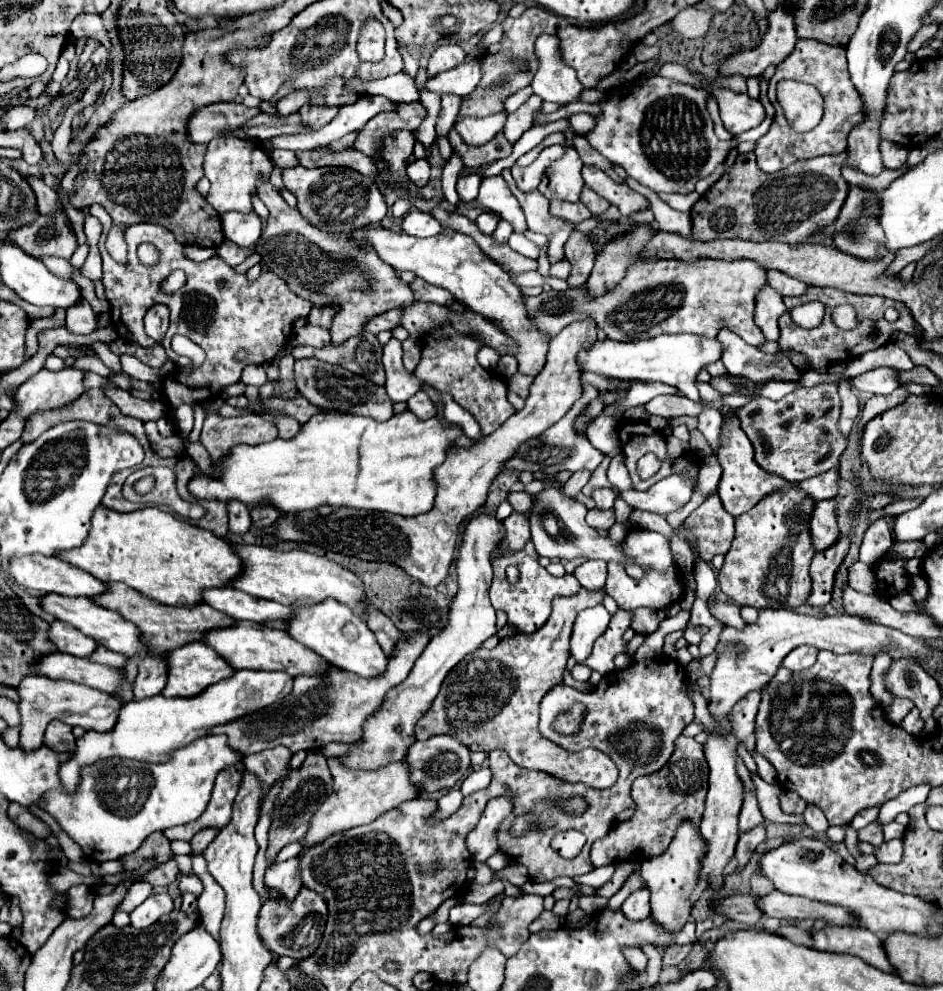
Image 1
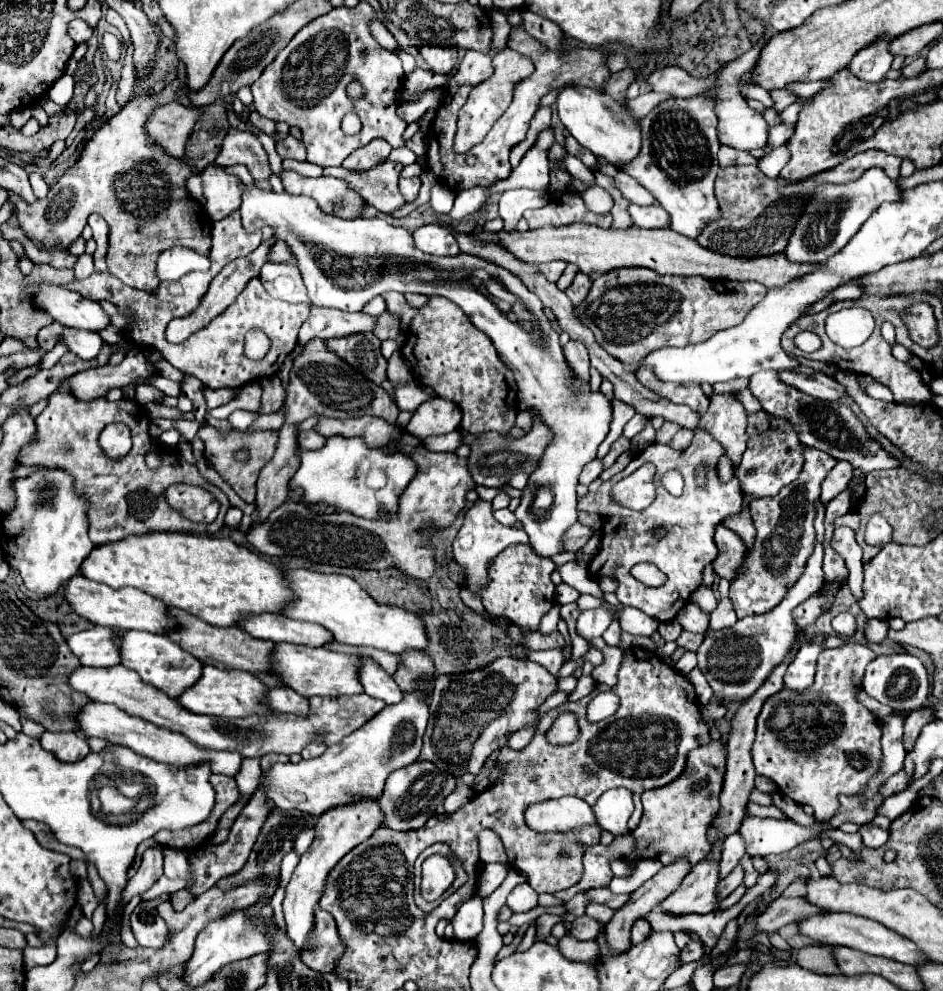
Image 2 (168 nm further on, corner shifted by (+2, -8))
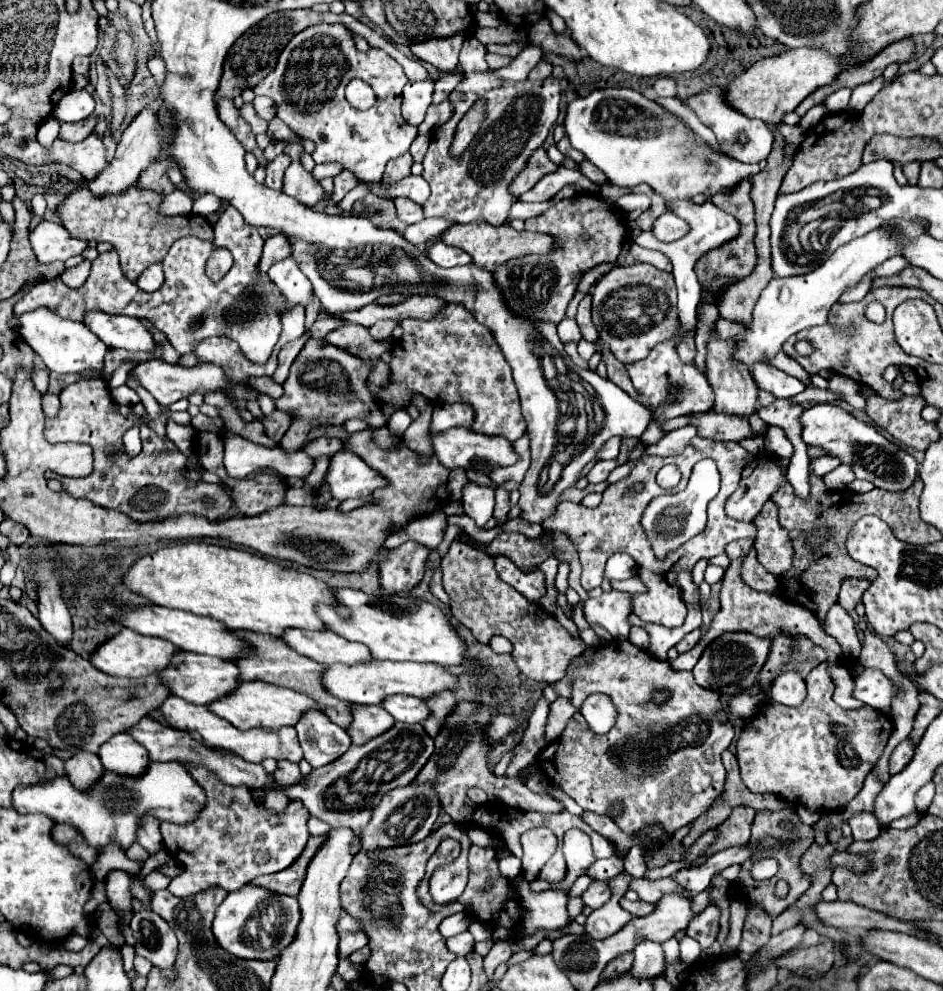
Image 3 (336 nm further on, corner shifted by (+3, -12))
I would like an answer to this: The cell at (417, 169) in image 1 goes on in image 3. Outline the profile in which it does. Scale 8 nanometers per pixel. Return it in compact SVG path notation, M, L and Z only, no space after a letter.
M396 197L396 199L394 199L394 205L396 205L396 211L398 211L398 217L400 217L404 223L408 223L408 225L418 223L418 221L424 219L422 207L420 207L418 203L406 199L406 197Z

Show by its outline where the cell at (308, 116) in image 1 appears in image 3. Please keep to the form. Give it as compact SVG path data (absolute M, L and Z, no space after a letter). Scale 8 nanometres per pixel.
M282 153L282 155L278 155L274 161L270 161L268 165L266 165L266 181L264 181L264 185L266 187L272 187L272 189L276 189L276 191L280 191L282 189L282 177L284 177L284 171L286 171L286 167L290 165L290 157L286 155L286 153Z

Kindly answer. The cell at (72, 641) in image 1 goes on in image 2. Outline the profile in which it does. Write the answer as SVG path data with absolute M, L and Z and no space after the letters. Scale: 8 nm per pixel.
M93 627L89 631L75 633L67 639L71 651L87 667L113 667L121 663L119 645L115 643L117 629Z

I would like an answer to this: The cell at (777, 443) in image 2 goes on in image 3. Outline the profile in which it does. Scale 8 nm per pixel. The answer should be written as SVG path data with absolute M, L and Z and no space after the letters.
M764 453L756 469L740 481L740 487L728 499L726 513L742 521L752 521L766 499L770 499L786 483L788 479L784 467L778 463L778 457L772 453Z

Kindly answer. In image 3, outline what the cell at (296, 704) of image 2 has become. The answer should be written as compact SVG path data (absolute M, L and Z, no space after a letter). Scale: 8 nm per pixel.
M306 711L296 723L298 739L304 749L304 759L312 767L322 767L340 757L352 743L348 733L332 723L324 713Z

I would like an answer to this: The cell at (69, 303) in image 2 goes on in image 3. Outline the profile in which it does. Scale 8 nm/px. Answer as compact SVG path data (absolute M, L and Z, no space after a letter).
M86 311L84 325L92 333L96 333L108 347L120 347L128 351L152 351L156 345L148 329L138 319L128 315Z

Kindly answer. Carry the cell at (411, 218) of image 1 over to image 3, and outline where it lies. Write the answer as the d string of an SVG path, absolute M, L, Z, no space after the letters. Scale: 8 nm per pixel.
M432 237L424 243L424 253L438 265L438 267L456 267L468 265L472 259L462 249L446 245L440 237Z

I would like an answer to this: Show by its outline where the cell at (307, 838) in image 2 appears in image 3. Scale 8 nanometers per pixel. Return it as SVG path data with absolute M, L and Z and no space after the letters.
M310 817L308 819L308 833L314 837L314 835L326 835L328 833L328 825L324 823L324 821L320 821L320 819L316 819L316 817Z

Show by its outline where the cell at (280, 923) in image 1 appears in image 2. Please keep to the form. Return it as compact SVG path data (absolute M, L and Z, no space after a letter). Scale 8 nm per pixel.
M323 909L315 911L315 927L311 933L311 941L315 949L301 953L303 963L319 973L331 973L335 969L335 963L341 959L341 953L345 951L345 943L337 933L337 925L331 913Z

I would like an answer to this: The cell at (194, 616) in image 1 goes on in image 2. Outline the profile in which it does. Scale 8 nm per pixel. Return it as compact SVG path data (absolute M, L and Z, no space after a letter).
M171 607L169 611L173 613L173 617L179 623L179 629L169 633L169 637L175 643L179 643L185 651L189 651L191 655L195 655L197 659L201 659L207 665L213 665L219 669L243 669L243 671L249 671L249 673L261 677L261 681L267 687L281 687L281 681L277 681L277 677L273 677L273 673L269 673L269 653L273 653L275 643L257 639L257 637L245 633L245 629L241 629L241 627L209 625L207 621L199 621L191 613L185 613L175 607Z

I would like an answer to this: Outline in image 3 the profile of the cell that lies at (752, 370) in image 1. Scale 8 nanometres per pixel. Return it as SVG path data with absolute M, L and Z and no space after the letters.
M832 403L812 405L802 411L800 423L802 423L802 435L800 435L802 441L808 447L820 447L828 455L838 457L840 463L852 465L856 479L870 481L886 491L904 491L912 485L912 481L918 475L918 463L910 453L898 449L894 443L882 437L874 425L856 419L840 405L832 405Z

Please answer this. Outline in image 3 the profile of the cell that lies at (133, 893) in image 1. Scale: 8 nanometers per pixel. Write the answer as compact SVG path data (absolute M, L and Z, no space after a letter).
M188 769L188 771L196 779L196 783L206 791L208 799L194 823L188 823L188 825L160 823L160 833L162 833L164 845L172 847L172 841L174 841L180 849L176 857L184 857L184 863L192 863L192 867L186 867L166 887L172 895L186 897L186 895L198 893L200 889L206 889L210 885L220 885L226 891L236 891L236 889L240 889L240 885L246 885L254 877L264 875L264 873L278 873L278 871L286 869L288 865L292 865L292 861L296 861L296 857L302 853L302 849L310 837L308 829L306 829L308 811L300 803L296 803L296 801L288 803L286 811L276 815L272 811L266 811L262 805L256 805L250 797L248 789L224 785L224 783L216 781L216 777L212 777L212 773L208 773L206 769Z

